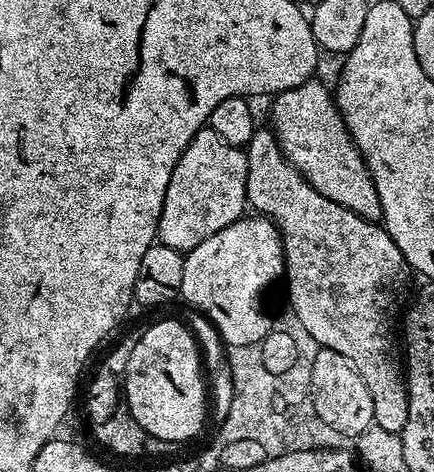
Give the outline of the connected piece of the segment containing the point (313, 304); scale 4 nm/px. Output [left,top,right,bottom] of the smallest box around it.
[247,128,411,434]

